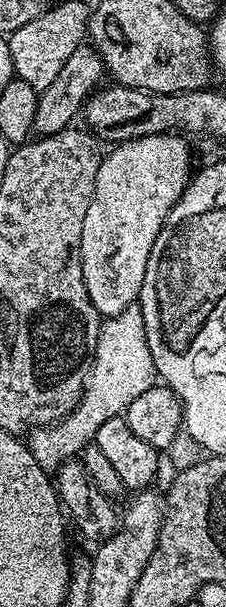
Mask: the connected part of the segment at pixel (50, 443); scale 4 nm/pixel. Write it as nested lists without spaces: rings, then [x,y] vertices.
[[[135,304],[124,308],[120,316],[107,318],[98,329],[94,361],[86,378],[86,391],[76,408],[53,426],[40,426],[28,434],[28,445],[36,464],[53,475],[69,458],[81,455],[86,445],[93,443],[96,432],[104,420],[125,415],[128,404],[137,400],[148,388],[156,385],[152,352],[148,350],[148,336],[144,330],[142,307]]]

